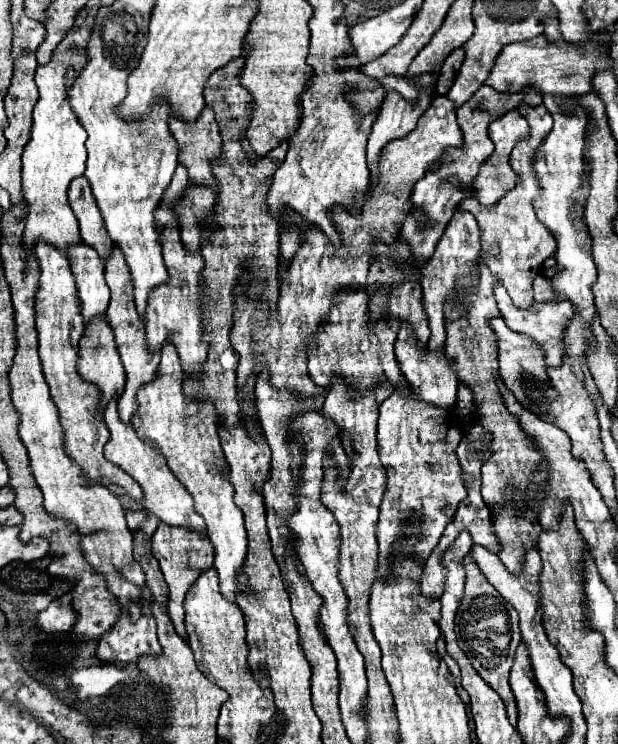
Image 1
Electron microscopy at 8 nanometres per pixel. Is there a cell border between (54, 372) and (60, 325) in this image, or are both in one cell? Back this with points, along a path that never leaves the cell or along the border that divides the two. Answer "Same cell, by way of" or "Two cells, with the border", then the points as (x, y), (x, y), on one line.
Same cell, by way of (58, 346)

